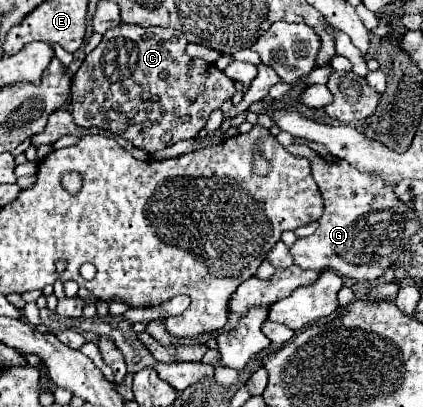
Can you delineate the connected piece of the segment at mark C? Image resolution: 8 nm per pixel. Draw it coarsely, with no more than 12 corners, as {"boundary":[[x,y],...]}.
{"boundary":[[120,23],[70,87],[80,127],[152,153],[234,93],[174,29]]}

